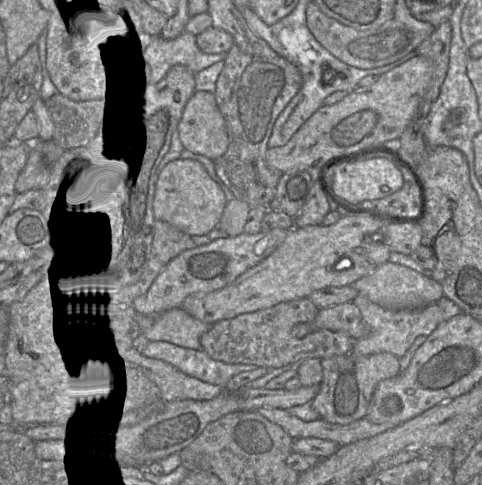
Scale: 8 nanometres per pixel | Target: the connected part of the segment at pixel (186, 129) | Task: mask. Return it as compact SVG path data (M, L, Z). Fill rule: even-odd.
M196 90L187 101L177 126L185 150L214 161L227 150L229 137L215 96Z

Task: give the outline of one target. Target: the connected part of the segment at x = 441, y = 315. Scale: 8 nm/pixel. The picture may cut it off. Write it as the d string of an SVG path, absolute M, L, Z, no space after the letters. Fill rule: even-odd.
M359 293L352 303L359 310L363 322L368 327L368 335L354 342L351 354L356 357L389 352L401 358L418 336L428 337L439 325L463 313L457 304L445 296L418 309L386 309Z

